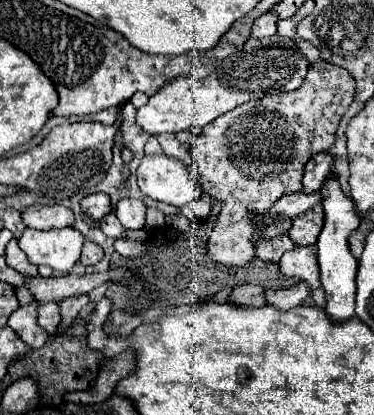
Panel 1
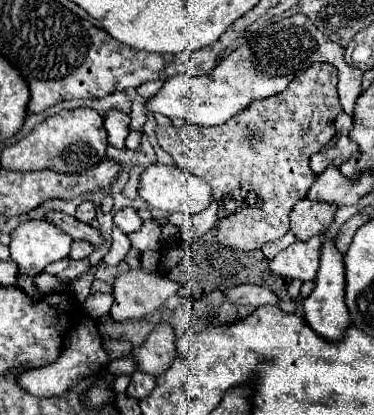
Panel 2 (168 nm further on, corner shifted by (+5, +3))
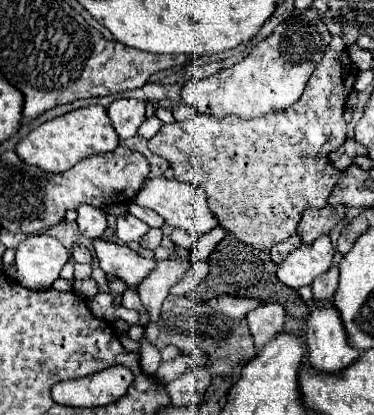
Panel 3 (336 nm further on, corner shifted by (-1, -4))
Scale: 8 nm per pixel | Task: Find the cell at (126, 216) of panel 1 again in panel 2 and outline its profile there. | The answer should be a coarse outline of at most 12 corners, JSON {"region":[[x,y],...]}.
{"region":[[122,207],[114,211],[114,225],[126,235],[142,227],[136,209]]}

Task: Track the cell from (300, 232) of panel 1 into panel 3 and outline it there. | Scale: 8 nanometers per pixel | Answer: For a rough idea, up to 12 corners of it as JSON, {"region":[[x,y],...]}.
{"region":[[344,204],[304,210],[296,234],[304,244],[330,234]]}

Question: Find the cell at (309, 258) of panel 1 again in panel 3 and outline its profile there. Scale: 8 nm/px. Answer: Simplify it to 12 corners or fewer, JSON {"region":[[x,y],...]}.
{"region":[[328,236],[292,250],[276,270],[286,286],[312,284],[332,266]]}

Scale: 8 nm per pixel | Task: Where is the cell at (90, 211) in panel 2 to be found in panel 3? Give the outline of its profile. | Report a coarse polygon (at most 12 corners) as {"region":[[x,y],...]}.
{"region":[[80,206],[76,222],[88,240],[106,230],[106,214],[96,206]]}

